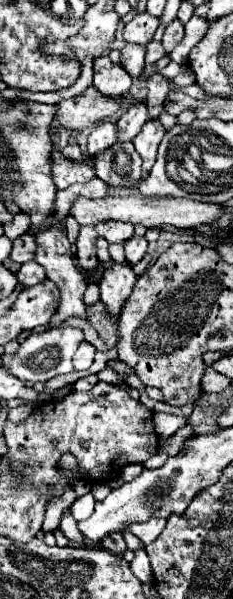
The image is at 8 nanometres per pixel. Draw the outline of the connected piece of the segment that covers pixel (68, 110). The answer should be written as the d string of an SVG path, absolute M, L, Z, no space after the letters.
M90 85L82 95L68 99L68 101L60 101L60 109L54 117L54 125L56 127L66 127L66 129L86 129L96 125L98 121L110 117L112 113L116 113L118 109L122 109L122 97L102 97L102 93L98 93L98 89L94 89L94 85Z

